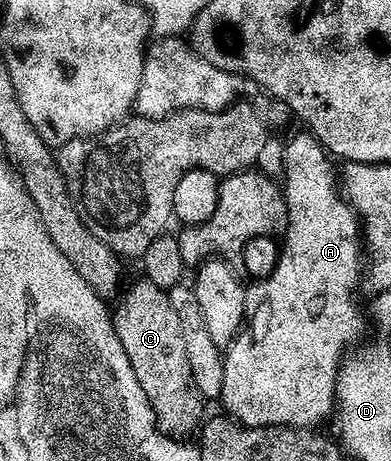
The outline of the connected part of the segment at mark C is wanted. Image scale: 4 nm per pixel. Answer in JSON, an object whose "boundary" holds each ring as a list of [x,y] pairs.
{"boundary":[[[146,277],[125,291],[118,296],[119,304],[115,311],[113,307],[109,316],[121,341],[121,349],[125,349],[127,354],[127,364],[133,369],[137,385],[141,385],[149,401],[155,425],[161,434],[171,439],[186,440],[200,430],[205,400],[189,369],[189,353],[185,353],[185,336],[181,333],[177,309],[173,309],[170,294],[150,283]]]}

